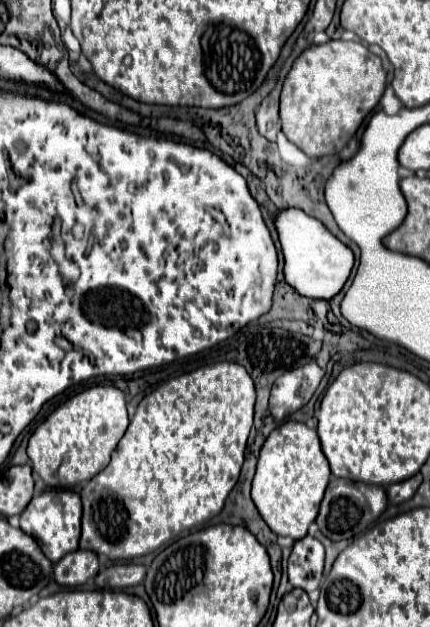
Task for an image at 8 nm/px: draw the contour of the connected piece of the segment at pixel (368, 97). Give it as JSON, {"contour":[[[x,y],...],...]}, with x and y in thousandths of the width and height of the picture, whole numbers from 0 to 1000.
{"contour":[[[765,64],[709,77],[672,112],[653,144],[653,201],[672,226],[719,252],[784,246],[807,233],[844,188],[877,169],[895,144],[895,112],[886,93],[863,86],[840,67]]]}

